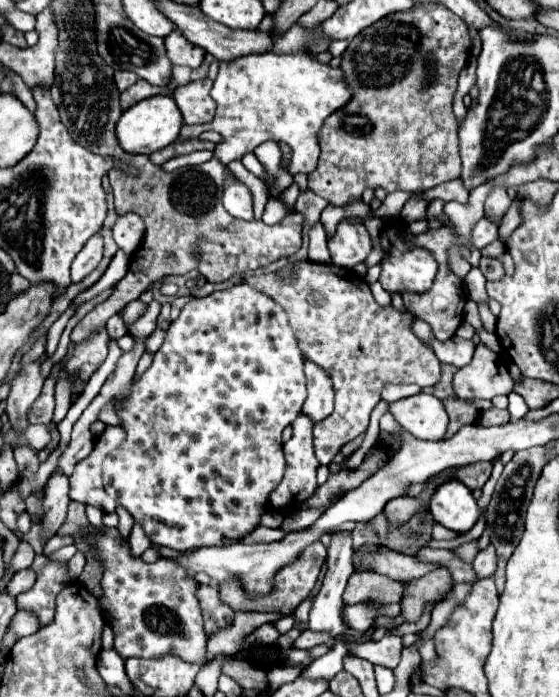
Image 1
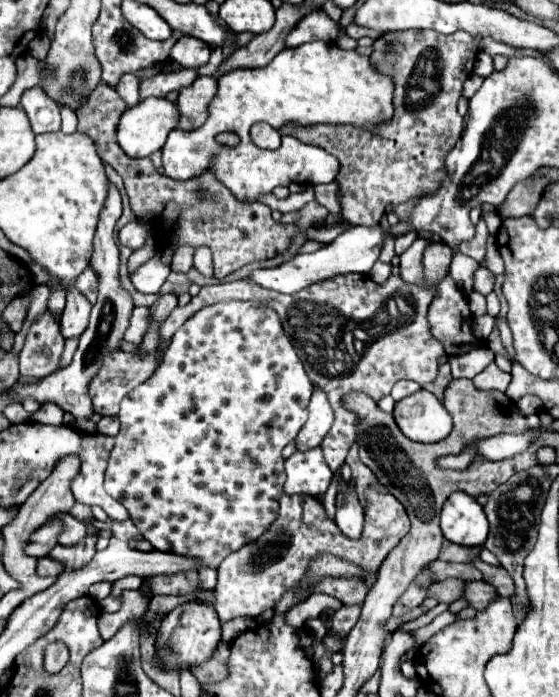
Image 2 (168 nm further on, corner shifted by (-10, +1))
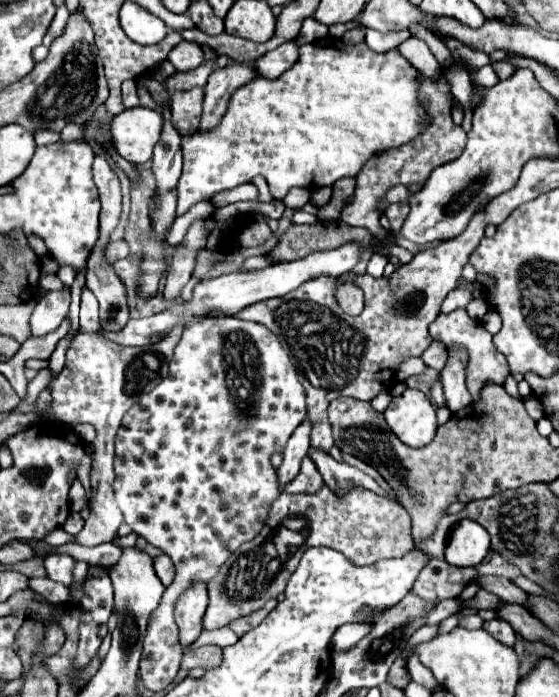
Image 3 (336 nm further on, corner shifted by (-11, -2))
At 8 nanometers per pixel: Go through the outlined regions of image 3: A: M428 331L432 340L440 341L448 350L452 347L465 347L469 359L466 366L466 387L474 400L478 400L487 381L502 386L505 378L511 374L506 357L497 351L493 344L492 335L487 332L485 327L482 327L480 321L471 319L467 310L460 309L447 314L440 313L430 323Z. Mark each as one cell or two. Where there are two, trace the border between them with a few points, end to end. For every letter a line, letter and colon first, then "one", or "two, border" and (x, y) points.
A: one

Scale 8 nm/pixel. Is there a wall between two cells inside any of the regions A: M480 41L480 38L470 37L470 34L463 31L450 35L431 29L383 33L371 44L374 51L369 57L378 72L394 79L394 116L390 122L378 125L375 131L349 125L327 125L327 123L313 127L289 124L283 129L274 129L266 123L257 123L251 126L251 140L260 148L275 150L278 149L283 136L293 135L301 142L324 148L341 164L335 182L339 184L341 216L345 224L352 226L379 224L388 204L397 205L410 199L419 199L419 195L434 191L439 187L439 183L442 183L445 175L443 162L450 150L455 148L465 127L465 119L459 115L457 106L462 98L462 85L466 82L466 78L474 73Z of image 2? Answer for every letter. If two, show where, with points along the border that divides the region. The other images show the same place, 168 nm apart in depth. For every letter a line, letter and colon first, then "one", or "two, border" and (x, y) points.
A: one

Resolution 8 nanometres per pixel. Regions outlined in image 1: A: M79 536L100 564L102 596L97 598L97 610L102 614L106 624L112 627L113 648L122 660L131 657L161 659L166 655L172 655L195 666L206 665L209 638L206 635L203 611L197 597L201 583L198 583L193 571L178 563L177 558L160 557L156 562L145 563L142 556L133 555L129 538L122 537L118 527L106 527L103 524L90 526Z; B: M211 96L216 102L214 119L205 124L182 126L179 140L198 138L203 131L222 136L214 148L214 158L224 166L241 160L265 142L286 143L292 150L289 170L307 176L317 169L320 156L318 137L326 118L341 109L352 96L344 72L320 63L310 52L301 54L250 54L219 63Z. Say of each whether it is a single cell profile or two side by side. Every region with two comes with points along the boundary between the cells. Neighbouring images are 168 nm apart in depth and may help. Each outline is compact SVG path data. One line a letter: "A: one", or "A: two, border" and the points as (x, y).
A: one
B: one

